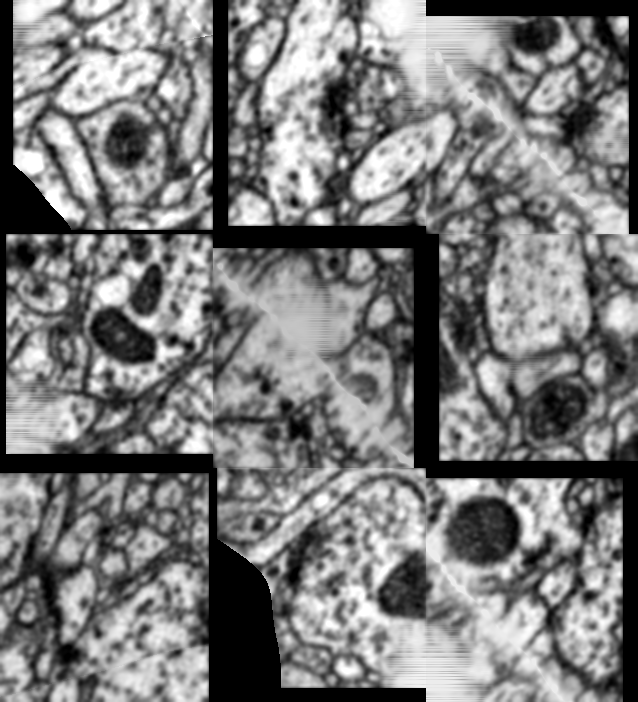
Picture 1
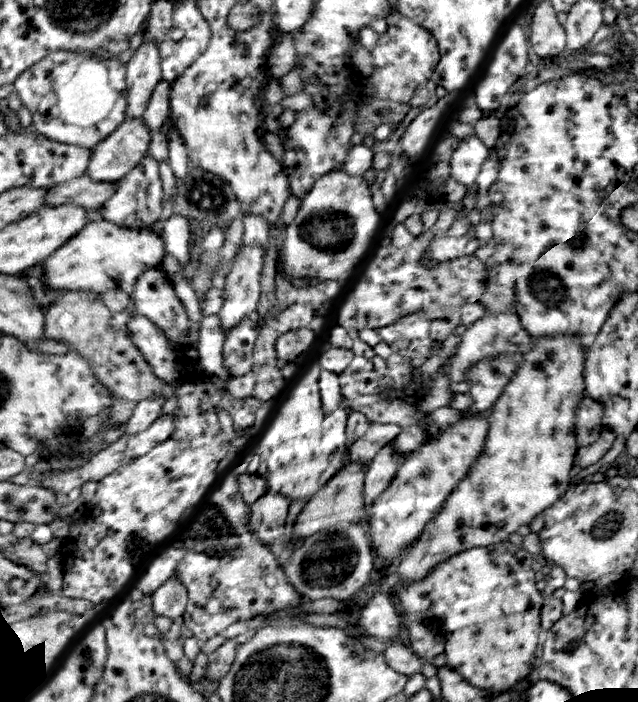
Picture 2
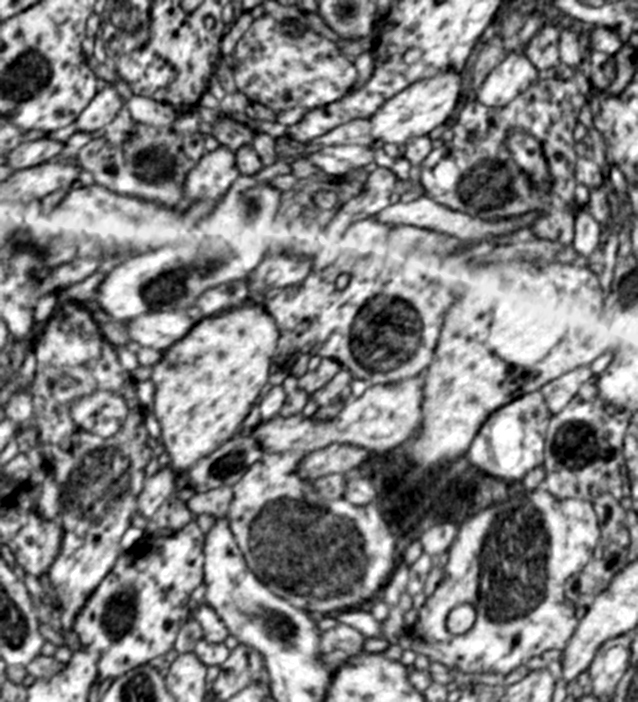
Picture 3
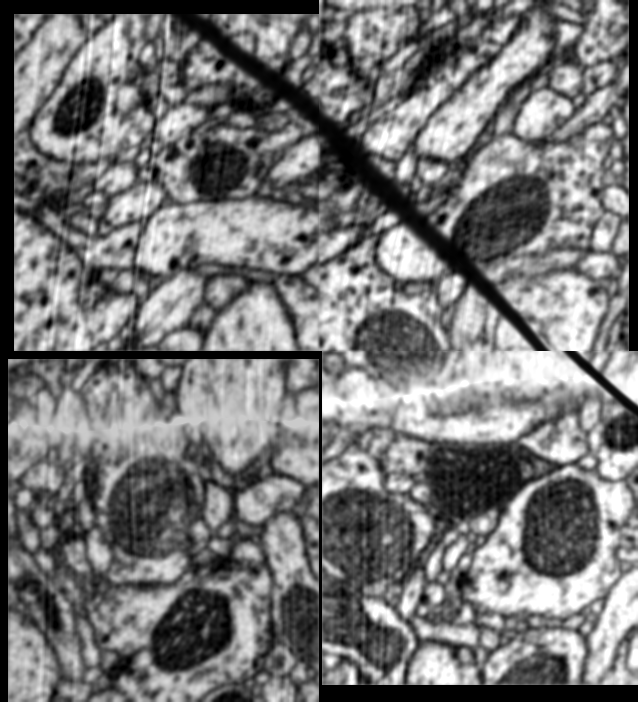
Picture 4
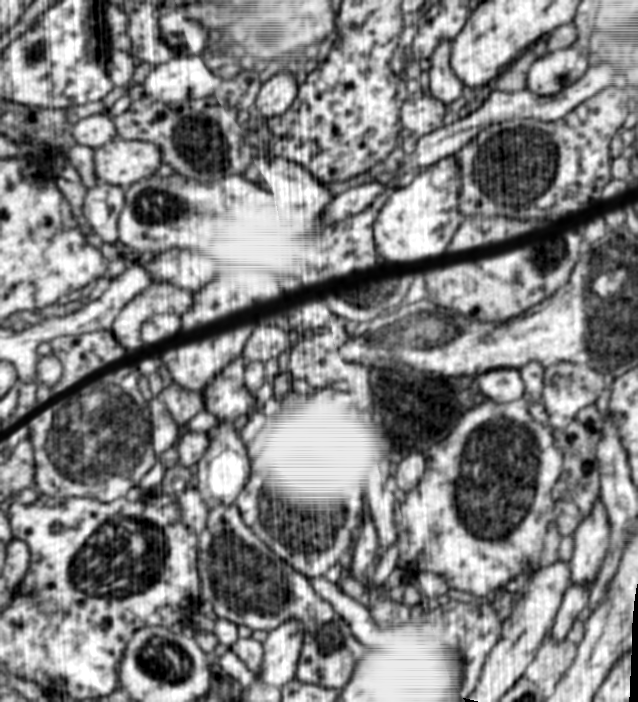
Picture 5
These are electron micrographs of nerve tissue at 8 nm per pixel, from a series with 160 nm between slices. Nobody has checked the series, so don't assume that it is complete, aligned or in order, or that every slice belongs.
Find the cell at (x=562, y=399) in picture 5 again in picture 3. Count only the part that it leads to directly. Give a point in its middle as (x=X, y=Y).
(x=582, y=447)

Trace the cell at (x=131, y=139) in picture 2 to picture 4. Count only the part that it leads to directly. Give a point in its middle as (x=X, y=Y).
(x=181, y=120)

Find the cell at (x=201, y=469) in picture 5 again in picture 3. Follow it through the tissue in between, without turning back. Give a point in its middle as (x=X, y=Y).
(x=284, y=633)

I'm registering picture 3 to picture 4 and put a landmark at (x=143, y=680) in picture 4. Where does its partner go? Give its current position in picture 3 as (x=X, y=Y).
(x=81, y=657)

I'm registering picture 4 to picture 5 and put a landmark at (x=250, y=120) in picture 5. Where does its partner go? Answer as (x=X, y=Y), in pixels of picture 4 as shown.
(x=283, y=166)

